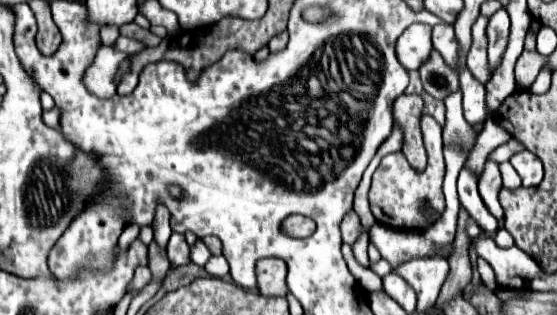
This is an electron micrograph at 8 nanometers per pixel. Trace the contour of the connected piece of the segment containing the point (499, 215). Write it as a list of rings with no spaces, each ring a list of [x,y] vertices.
[[[486,162],[486,168],[484,168],[484,174],[478,182],[480,186],[480,196],[484,200],[484,204],[488,206],[490,214],[496,218],[496,220],[502,220],[504,218],[504,210],[498,202],[498,192],[502,188],[502,178],[500,178],[500,172],[498,172],[498,164],[496,162]]]

